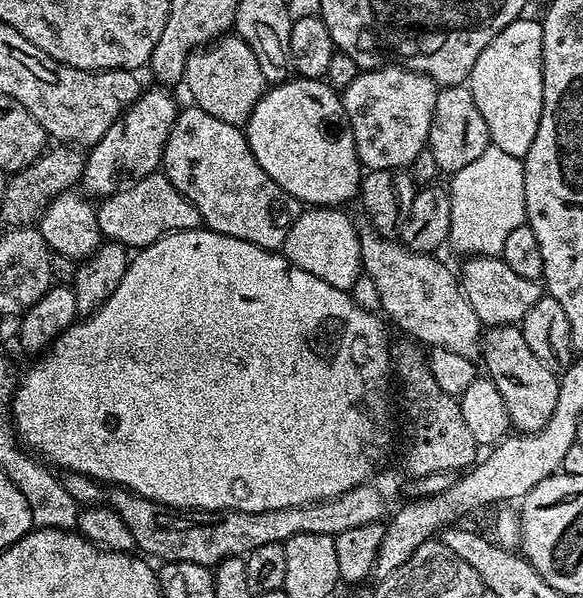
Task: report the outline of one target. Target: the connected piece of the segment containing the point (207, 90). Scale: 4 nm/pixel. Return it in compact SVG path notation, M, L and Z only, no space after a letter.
M237 35L220 37L201 49L195 49L186 60L182 81L197 108L208 111L208 115L216 115L216 119L224 119L224 123L239 127L250 120L256 103L268 88L260 63L256 63L256 55L252 55L252 47Z

